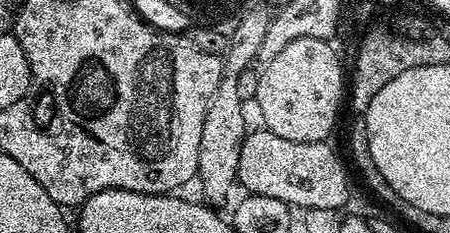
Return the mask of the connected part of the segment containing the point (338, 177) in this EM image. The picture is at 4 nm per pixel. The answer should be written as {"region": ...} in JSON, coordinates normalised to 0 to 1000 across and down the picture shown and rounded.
{"region":[[[591,558],[584,562],[558,562],[549,575],[549,588],[542,601],[540,631],[536,631],[536,674],[531,682],[531,734],[529,764],[536,798],[542,794],[547,815],[551,815],[558,833],[596,845],[609,854],[622,854],[624,867],[636,871],[638,880],[658,893],[667,888],[669,901],[684,901],[689,893],[702,897],[747,897],[762,901],[764,880],[778,854],[778,794],[773,785],[773,751],[753,682],[747,665],[744,648],[731,627],[731,609],[718,605],[696,605],[693,614],[662,614],[658,601],[629,597],[622,584],[613,579],[609,567],[596,567]]]}

